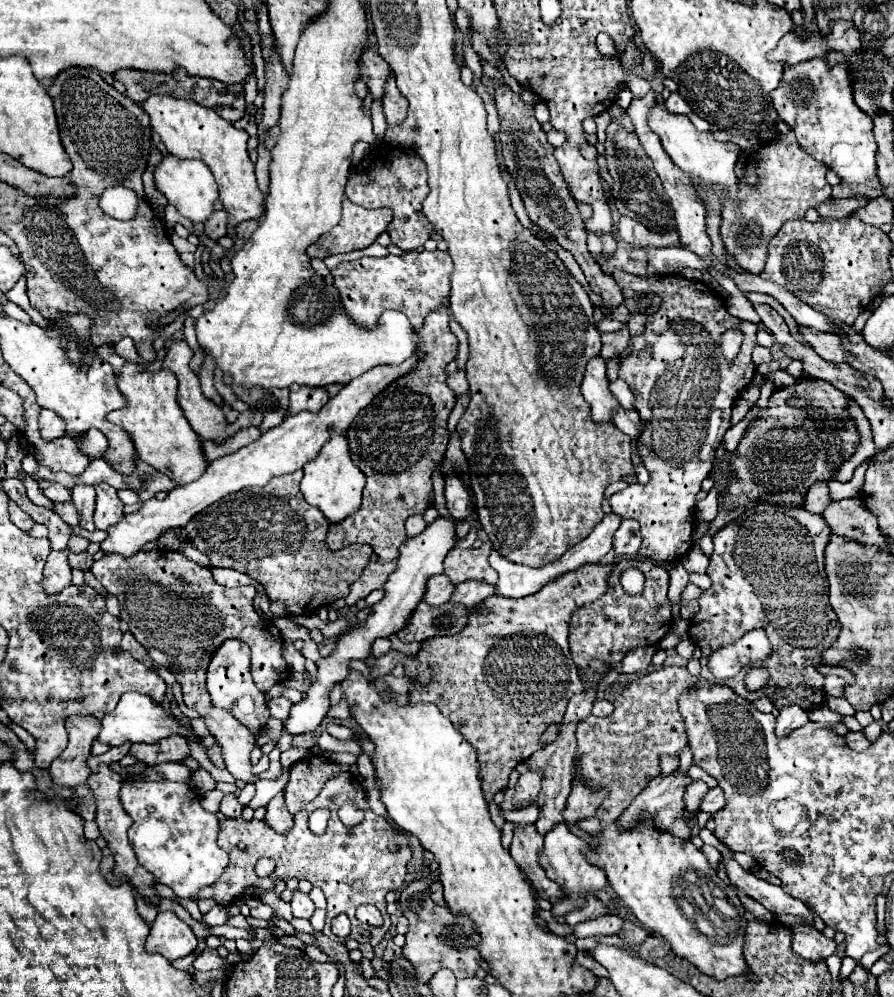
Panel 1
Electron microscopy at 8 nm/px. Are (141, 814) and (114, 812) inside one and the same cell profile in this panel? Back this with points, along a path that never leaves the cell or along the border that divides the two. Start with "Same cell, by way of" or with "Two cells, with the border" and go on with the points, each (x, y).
Two cells, with the border (123, 780), (120, 793), (121, 802), (126, 813), (130, 815), (133, 821), (133, 825), (128, 829), (127, 834), (140, 865), (147, 869)

